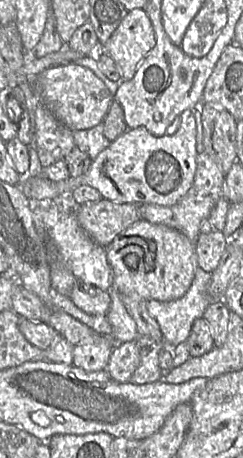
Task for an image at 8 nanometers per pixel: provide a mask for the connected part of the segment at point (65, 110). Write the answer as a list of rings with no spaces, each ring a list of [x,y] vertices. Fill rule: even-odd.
[[[76,62],[46,69],[36,77],[35,83],[40,101],[72,131],[87,130],[103,122],[114,101],[104,82]]]

